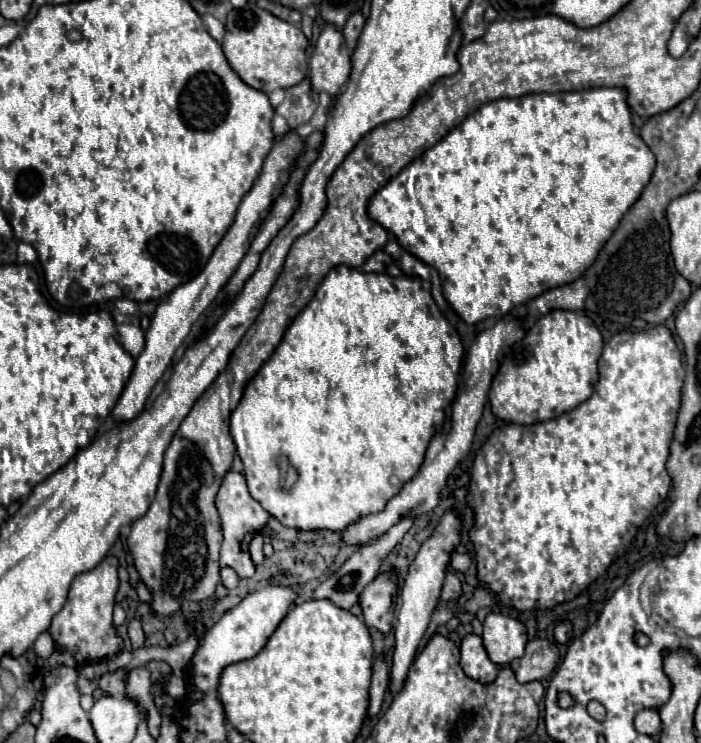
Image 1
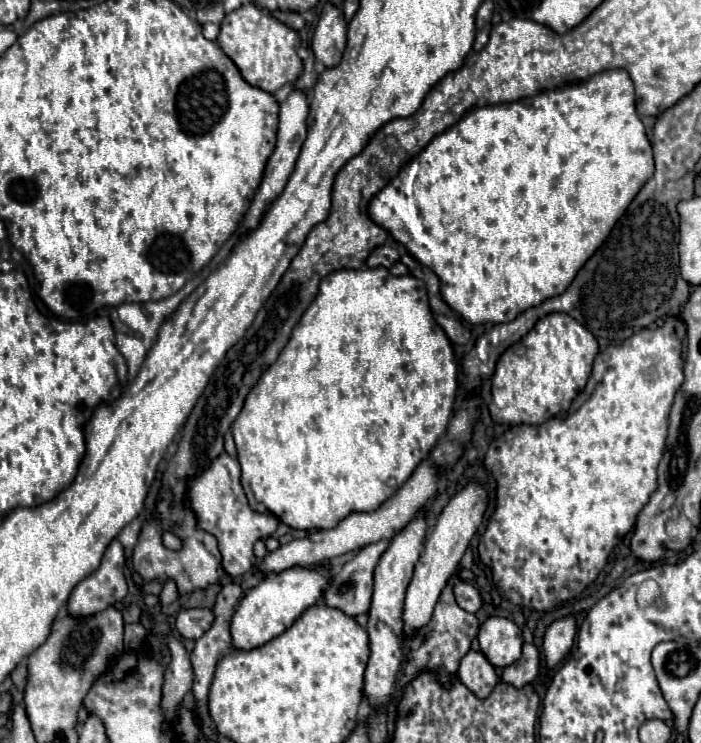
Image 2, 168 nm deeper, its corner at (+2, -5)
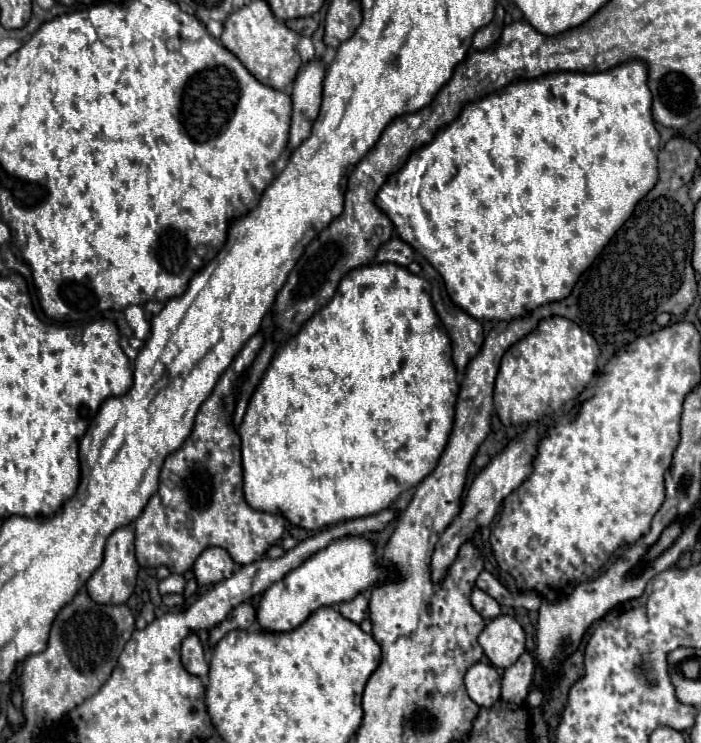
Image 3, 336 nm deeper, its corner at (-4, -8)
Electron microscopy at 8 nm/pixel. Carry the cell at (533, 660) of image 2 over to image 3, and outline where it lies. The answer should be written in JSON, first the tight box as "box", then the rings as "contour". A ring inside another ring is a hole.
{"box":[501,652,535,704],"contour":[[[525,652],[519,658],[519,662],[515,662],[511,668],[503,672],[501,700],[511,702],[511,704],[523,704],[529,694],[533,674],[535,674],[535,660],[529,652]]]}

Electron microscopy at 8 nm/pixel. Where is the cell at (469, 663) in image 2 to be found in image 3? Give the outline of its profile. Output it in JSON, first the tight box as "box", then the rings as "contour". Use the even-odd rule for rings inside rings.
{"box":[465,664,501,708],"contour":[[[475,664],[467,670],[465,674],[465,688],[469,698],[481,706],[481,708],[491,708],[501,694],[501,684],[499,684],[499,674],[495,666],[491,664]]]}

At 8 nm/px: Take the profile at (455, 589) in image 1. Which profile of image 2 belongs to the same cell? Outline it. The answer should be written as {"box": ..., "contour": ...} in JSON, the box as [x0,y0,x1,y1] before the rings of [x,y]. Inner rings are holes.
{"box":[453,581,481,613],"contour":[[[459,581],[453,585],[453,595],[457,599],[457,605],[469,613],[475,613],[479,607],[481,607],[481,597],[479,597],[479,591],[465,583],[465,581]]]}

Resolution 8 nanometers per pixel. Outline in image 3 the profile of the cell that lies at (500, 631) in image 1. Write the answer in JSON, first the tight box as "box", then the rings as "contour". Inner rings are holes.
{"box":[479,614,525,668],"contour":[[[501,614],[483,628],[479,644],[493,666],[509,668],[525,652],[525,632],[513,616]]]}

